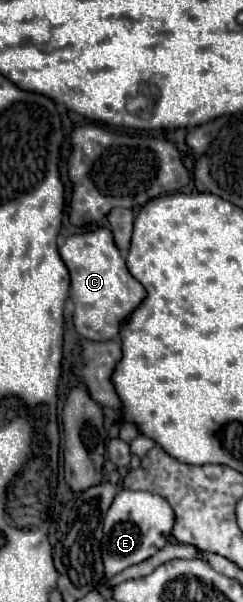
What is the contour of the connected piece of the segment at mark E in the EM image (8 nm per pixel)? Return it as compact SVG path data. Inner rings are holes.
M133 489L119 491L117 497L113 499L113 505L107 511L105 527L103 527L105 535L101 543L101 553L103 553L105 577L111 579L123 569L153 557L159 549L163 549L171 541L173 523L175 523L175 515L171 505L157 493L133 491ZM129 515L131 515L131 523L129 523Z

